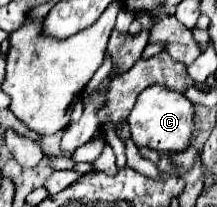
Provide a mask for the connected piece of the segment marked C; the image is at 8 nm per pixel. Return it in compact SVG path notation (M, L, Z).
M151 85L147 87L135 101L135 107L129 115L129 131L133 143L141 149L155 149L159 153L163 151L185 151L195 139L197 129L197 115L193 109L193 103L183 95L175 93L163 85Z

